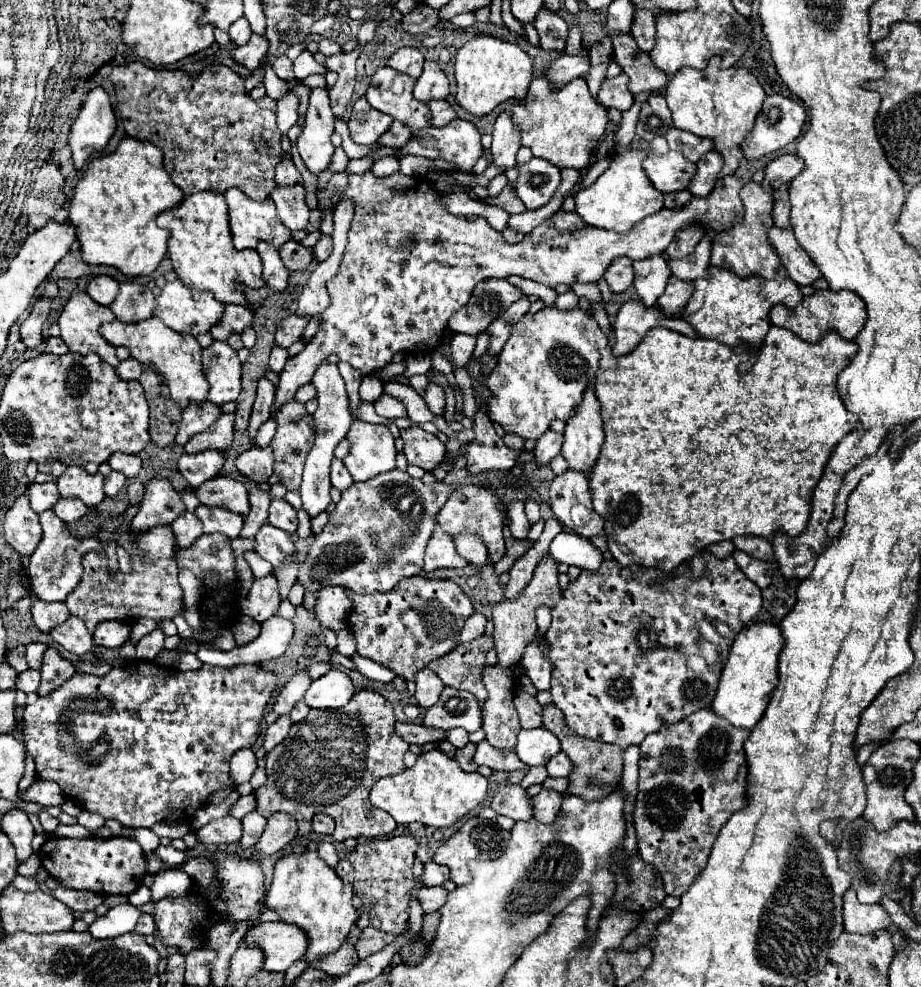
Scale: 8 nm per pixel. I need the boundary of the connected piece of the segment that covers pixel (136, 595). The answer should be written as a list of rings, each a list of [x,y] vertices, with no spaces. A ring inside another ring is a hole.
[[[122,514],[116,518],[106,520],[96,532],[96,540],[104,542],[104,546],[110,544],[112,534],[132,560],[132,572],[112,574],[108,570],[108,558],[104,552],[88,552],[82,558],[82,580],[78,588],[66,598],[66,606],[58,602],[32,602],[32,622],[40,632],[50,632],[52,628],[60,626],[68,618],[68,610],[72,616],[80,616],[86,622],[86,628],[90,632],[96,630],[96,626],[104,620],[138,620],[138,618],[174,618],[184,612],[184,600],[182,600],[182,588],[178,584],[178,566],[174,562],[174,534],[170,526],[154,526],[152,530],[146,530],[144,534],[116,534],[122,526]]]

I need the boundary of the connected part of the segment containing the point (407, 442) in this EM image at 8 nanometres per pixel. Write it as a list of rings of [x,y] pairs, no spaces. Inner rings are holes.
[[[412,426],[410,430],[400,430],[400,438],[404,440],[404,454],[408,464],[420,466],[422,470],[430,472],[442,462],[444,444],[438,442],[434,434],[428,434],[422,428]]]

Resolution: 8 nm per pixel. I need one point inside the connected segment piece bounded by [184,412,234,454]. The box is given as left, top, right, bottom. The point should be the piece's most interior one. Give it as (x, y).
(220, 436)

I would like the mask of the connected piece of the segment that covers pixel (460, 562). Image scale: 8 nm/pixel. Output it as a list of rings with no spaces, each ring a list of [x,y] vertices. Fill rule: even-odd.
[[[434,530],[426,554],[424,554],[424,572],[434,572],[440,568],[464,568],[468,562],[456,552],[452,536],[444,530]]]

